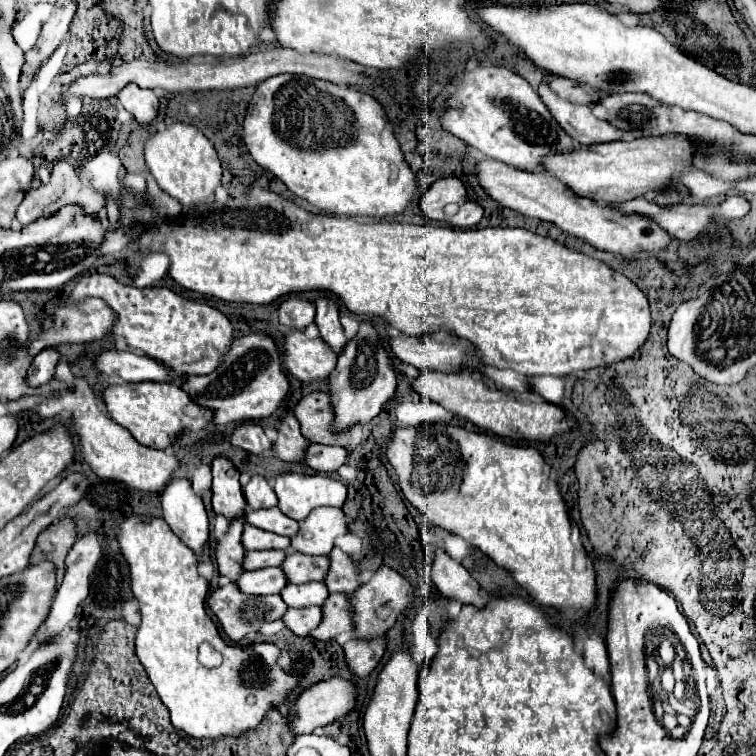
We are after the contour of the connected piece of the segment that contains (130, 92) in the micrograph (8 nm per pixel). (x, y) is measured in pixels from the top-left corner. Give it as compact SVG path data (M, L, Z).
M134 83L124 87L118 93L118 99L124 105L124 109L130 111L140 125L150 125L156 119L160 109L160 99L154 95L154 91L140 89Z

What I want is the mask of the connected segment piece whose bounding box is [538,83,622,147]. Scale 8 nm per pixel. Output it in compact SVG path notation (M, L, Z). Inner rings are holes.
M542 83L538 87L538 93L542 97L542 101L546 103L546 107L552 111L552 115L556 117L556 121L560 123L560 127L574 139L578 139L578 143L582 147L590 147L594 143L610 143L610 141L620 141L622 139L622 131L616 129L614 125L610 125L608 121L596 119L590 111L590 107L584 105L574 105L566 99L560 99L556 93L550 91L550 87L546 83Z

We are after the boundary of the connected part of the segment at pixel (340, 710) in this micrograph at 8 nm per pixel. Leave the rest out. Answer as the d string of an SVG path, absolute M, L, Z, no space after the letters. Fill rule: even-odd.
M330 677L326 681L320 681L316 685L312 685L310 689L302 691L292 701L288 723L290 723L290 727L294 729L296 735L312 733L316 727L324 727L324 725L330 725L334 721L344 719L354 709L356 701L358 701L358 687L352 681L342 679L342 677Z

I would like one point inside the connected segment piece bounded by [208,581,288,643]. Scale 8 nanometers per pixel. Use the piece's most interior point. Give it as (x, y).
(239, 614)

